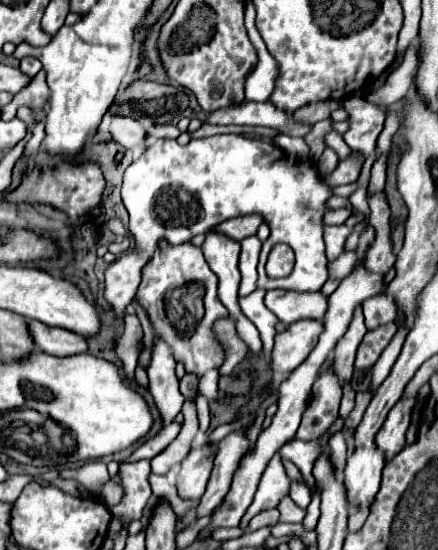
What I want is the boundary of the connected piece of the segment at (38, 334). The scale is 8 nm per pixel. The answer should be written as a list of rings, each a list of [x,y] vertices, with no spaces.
[[[29,320],[29,322],[31,322],[31,334],[37,346],[45,354],[73,356],[73,354],[83,354],[89,350],[89,344],[81,334],[75,334],[63,328],[53,328],[43,322],[35,322],[35,320]]]

